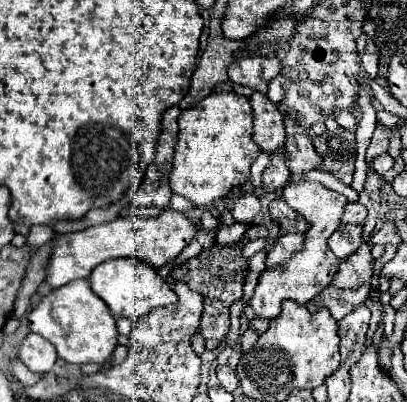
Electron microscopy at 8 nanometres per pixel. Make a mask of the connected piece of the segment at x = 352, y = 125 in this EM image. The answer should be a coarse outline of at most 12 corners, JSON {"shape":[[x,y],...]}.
{"shape":[[334,108],[332,118],[342,127],[355,131],[357,123],[350,110]]}

